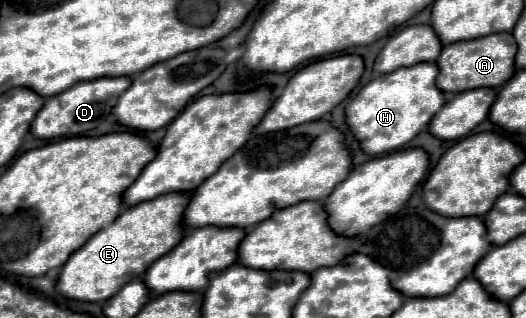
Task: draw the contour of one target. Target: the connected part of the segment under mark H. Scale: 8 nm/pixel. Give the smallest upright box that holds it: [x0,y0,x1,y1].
[347,63,445,155]

